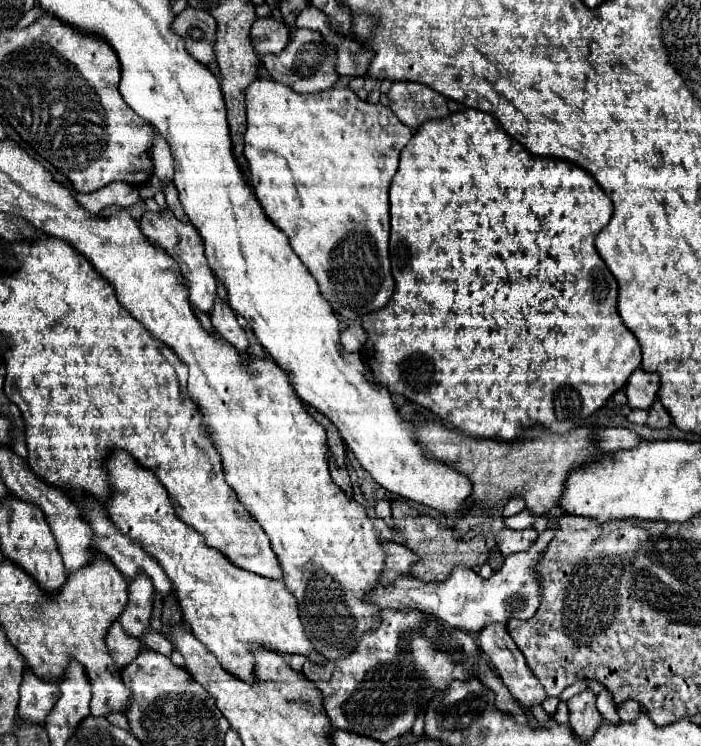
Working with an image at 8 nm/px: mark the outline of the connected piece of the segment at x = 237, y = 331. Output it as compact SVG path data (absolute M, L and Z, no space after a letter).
M216 298L214 306L210 310L210 320L212 320L212 326L214 326L216 334L220 334L222 338L226 338L236 350L246 352L246 348L248 348L246 334L240 328L240 324L236 322L236 314L230 308L228 302L222 302L220 298Z

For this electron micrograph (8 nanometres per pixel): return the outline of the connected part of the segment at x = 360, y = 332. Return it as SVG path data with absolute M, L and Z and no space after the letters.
M350 326L340 334L340 342L346 352L358 352L366 340L366 332L362 326Z

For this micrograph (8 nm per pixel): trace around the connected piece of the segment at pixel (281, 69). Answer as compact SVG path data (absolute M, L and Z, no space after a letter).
M290 22L288 26L292 30L288 46L280 54L276 54L276 56L272 56L270 60L264 62L268 74L274 80L284 82L286 86L290 86L292 90L296 90L300 94L314 94L314 92L332 88L340 80L340 74L336 70L336 60L338 60L336 48L332 44L328 44L324 40L324 36L316 30L296 28L294 22Z

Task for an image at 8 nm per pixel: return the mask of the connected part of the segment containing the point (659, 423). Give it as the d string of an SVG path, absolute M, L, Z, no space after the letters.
M656 398L654 404L650 406L650 416L648 416L648 422L646 422L646 424L652 426L652 428L664 428L664 426L672 424L672 416L670 416L668 410L662 406L660 398Z

